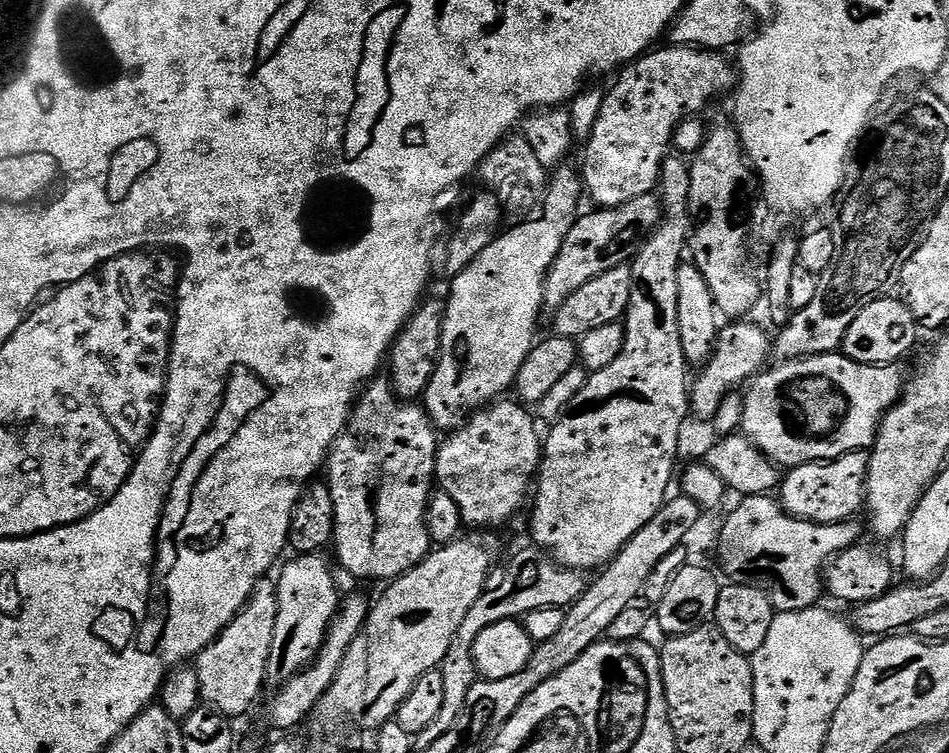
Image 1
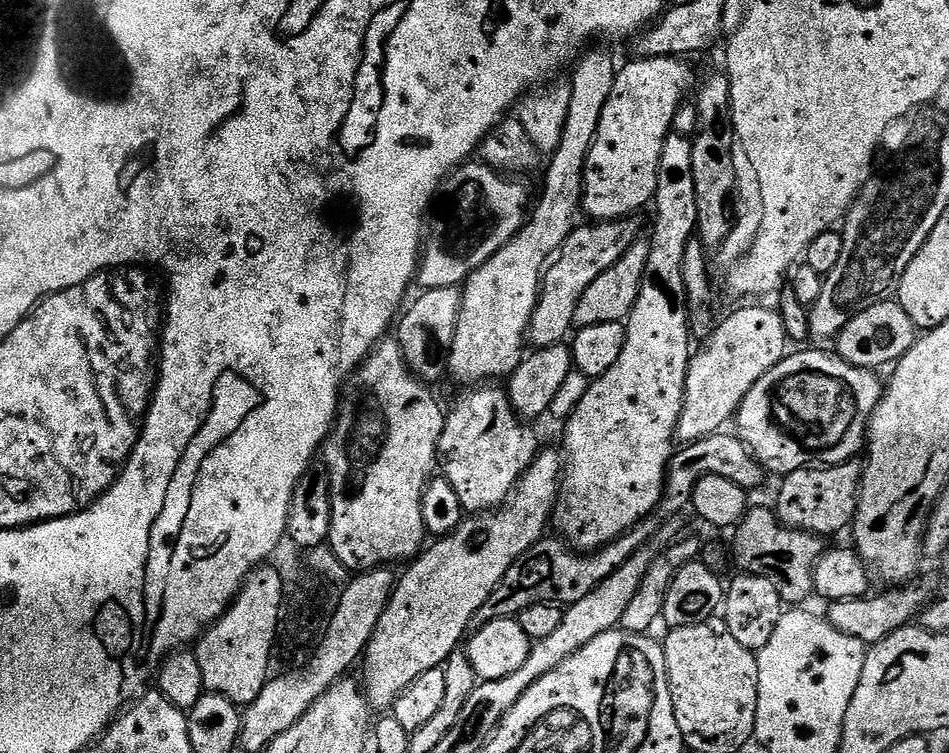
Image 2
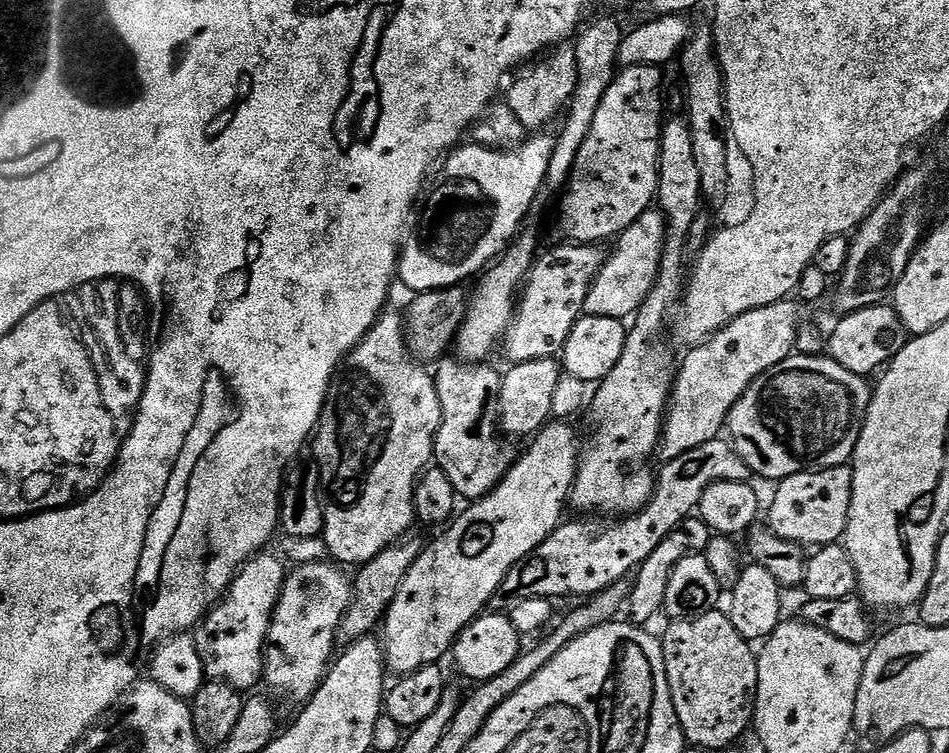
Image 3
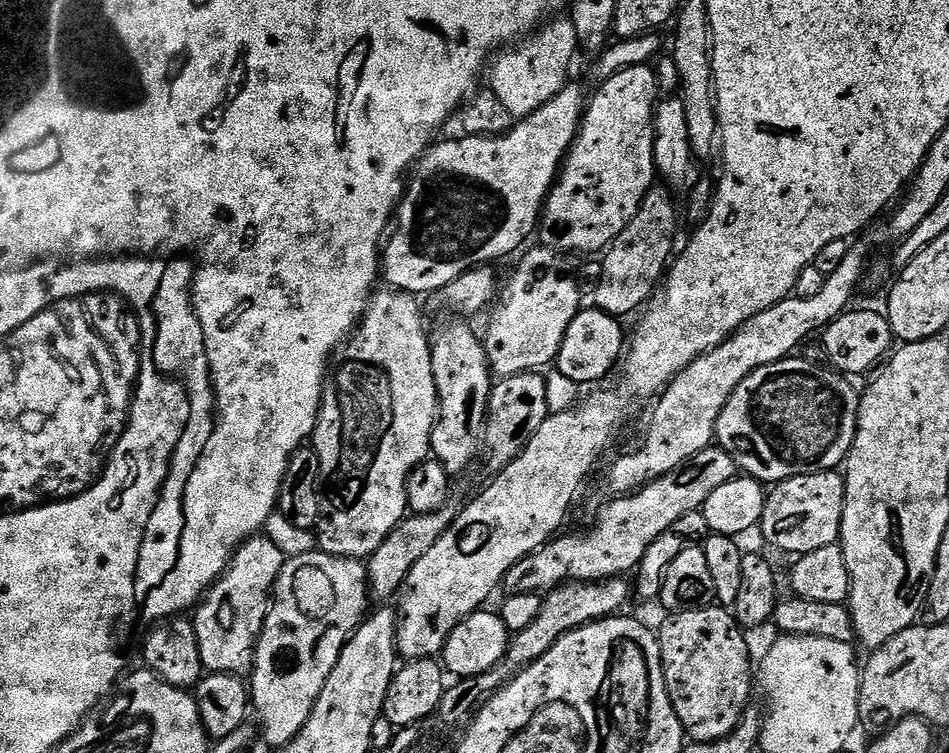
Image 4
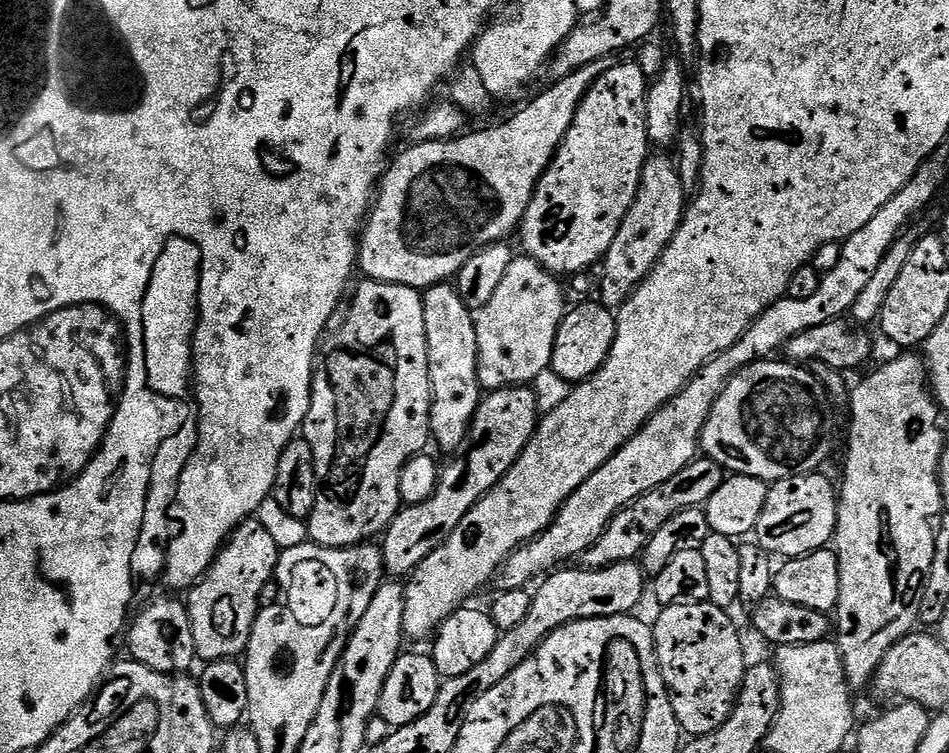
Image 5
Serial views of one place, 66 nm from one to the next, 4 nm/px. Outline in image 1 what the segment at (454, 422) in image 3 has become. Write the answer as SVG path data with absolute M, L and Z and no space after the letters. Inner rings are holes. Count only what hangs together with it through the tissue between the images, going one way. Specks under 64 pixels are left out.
M501 398L479 412L472 413L459 428L451 433L448 441L436 450L435 483L439 491L450 494L458 502L465 525L476 530L500 530L507 520L516 516L516 511L524 504L524 495L529 495L537 479L542 459L542 436L536 433L537 421L523 403L515 399Z

